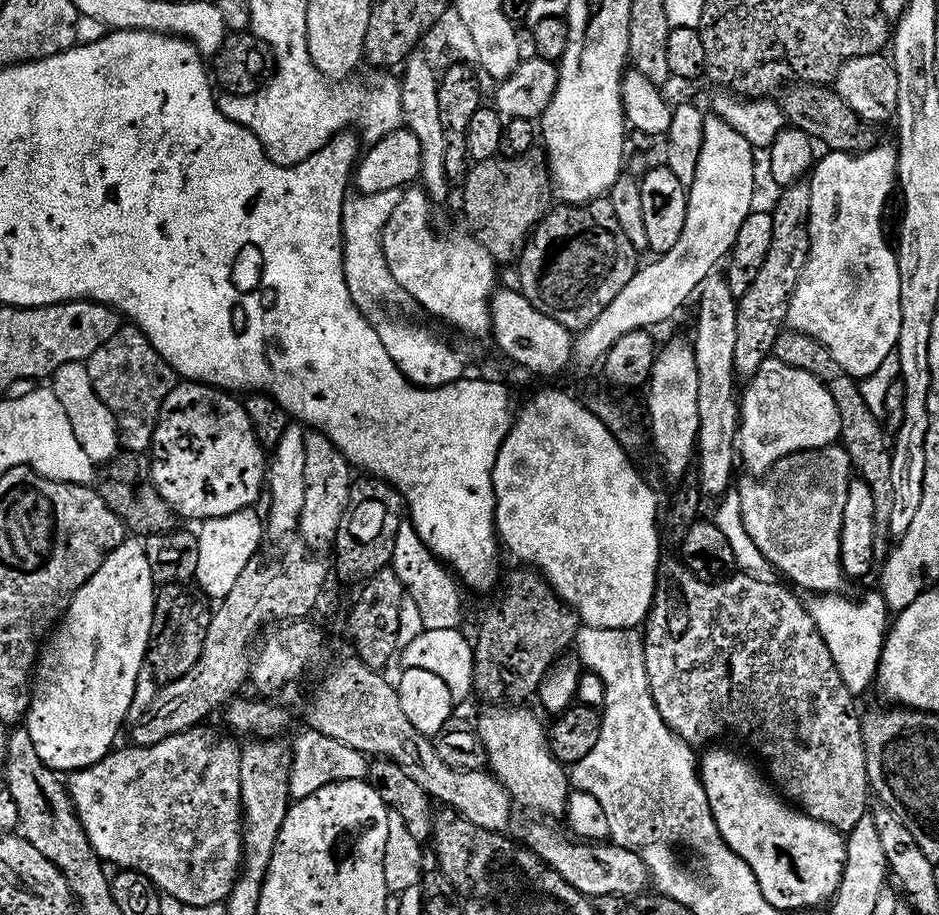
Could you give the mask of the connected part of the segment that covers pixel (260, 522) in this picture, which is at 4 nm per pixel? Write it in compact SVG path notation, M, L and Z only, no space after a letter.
M245 510L230 514L226 518L214 518L199 525L198 570L195 583L209 601L219 602L234 590L242 570L261 555L260 543L266 540L266 520L256 510Z

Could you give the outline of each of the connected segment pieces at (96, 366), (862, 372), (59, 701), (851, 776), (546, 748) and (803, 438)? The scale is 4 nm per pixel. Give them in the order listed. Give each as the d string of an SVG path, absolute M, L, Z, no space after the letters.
M121 326L106 346L94 350L86 365L98 398L106 404L117 423L119 447L125 452L147 453L154 442L156 423L166 398L178 387L176 371L135 326Z
M877 146L870 152L862 152L853 154L850 152L828 152L825 160L815 165L814 171L810 176L810 214L808 215L808 238L810 240L810 250L808 251L808 261L800 275L800 281L796 287L796 292L792 295L792 301L788 307L788 323L787 327L794 332L801 332L810 338L814 338L822 346L826 346L830 350L830 354L834 358L834 362L838 362L838 366L842 366L842 370L846 370L846 374L857 378L869 377L882 362L886 356L893 352L898 346L900 335L902 334L902 278L900 277L900 261L897 253L888 245L888 240L884 237L884 224L880 219L884 216L884 207L888 204L888 195L894 192L898 184L896 174L896 162L898 152L895 147L883 148Z
M136 538L125 539L108 555L106 562L102 562L98 574L74 594L68 611L43 645L34 669L32 705L28 707L26 727L38 750L38 758L57 774L71 774L94 766L117 747L120 727L124 719L132 716L138 674L142 674L142 666L148 658L157 595L158 585L143 543Z
M661 559L660 569L656 575L656 593L652 599L652 610L648 614L646 627L643 629L644 657L646 658L646 670L648 681L654 702L670 730L676 733L680 739L693 746L712 746L723 736L733 736L744 744L749 744L758 755L764 759L763 767L768 767L767 775L771 783L797 809L803 810L810 818L814 818L823 824L829 824L841 834L847 834L862 822L864 816L869 815L868 796L870 800L870 785L868 782L868 767L866 766L866 750L864 749L864 726L861 713L856 713L857 697L842 682L842 674L838 674L838 666L834 666L834 658L809 614L805 601L799 600L787 583L775 584L772 580L759 580L756 574L733 574L727 580L709 582L697 580L693 572L689 572L679 559Z
M488 706L485 708L488 709L486 709L480 716L478 731L482 738L482 742L486 746L486 752L488 754L488 768L490 769L490 772L500 781L500 785L503 786L509 794L511 794L513 801L515 801L519 807L521 804L522 807L529 808L532 812L537 812L537 814L540 815L537 817L540 818L552 818L548 816L563 817L568 811L568 802L570 799L570 772L565 765L556 761L554 754L550 750L550 746L548 745L548 728L546 727L546 724L543 724L543 722L540 721L530 709L528 709L528 706Z
M770 358L758 370L758 374L747 381L742 392L740 404L740 427L738 429L738 456L748 463L749 473L768 474L780 460L795 456L801 452L814 452L818 448L831 448L840 440L840 419L838 406L834 406L834 398L830 398L830 390L814 378L814 374L806 374L806 370L798 370L794 366L786 366L786 362Z

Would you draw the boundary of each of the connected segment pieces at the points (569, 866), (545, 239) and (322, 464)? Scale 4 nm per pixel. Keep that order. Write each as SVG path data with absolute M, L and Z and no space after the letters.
M548 822L536 823L540 824L534 825L528 832L527 847L583 896L591 898L602 894L614 894L635 898L649 891L650 873L642 858L638 858L638 854L625 848L617 848L611 842L589 842L573 838L567 831L564 833L551 828L548 825L551 823Z
M611 199L556 206L524 245L518 261L518 288L542 314L579 334L630 286L630 278L638 271L636 256L638 250L626 238L622 226L618 226Z
M309 431L306 435L306 502L304 503L304 513L298 525L298 536L301 536L312 547L309 549L331 549L335 545L336 535L342 526L342 518L348 505L353 483L354 469L349 464L348 459L334 446L334 442L330 442L330 438L320 432Z

